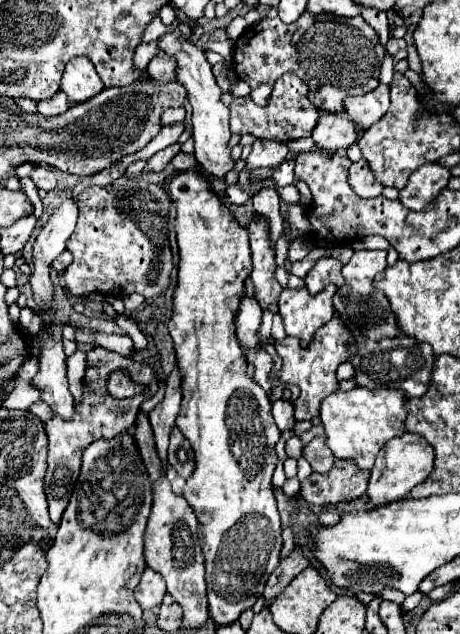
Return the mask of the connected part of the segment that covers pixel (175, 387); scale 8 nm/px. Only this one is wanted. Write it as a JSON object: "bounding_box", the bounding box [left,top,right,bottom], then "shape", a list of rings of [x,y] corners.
{"bounding_box":[149,369,181,467],"shape":[[[175,369],[167,379],[165,399],[149,413],[149,421],[151,421],[151,427],[155,433],[157,455],[159,455],[163,467],[167,467],[169,433],[175,423],[175,417],[179,415],[179,405],[181,405],[181,379],[179,379],[179,371]]]}

